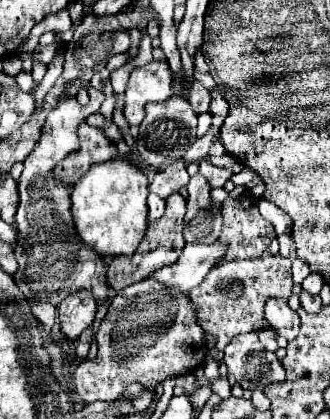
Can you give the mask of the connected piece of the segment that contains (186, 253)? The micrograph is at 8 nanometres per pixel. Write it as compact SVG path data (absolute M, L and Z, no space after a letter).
M219 241L213 245L185 245L181 257L173 265L161 267L161 271L155 271L149 277L169 289L187 293L201 283L213 263L225 255L225 249L227 247Z

